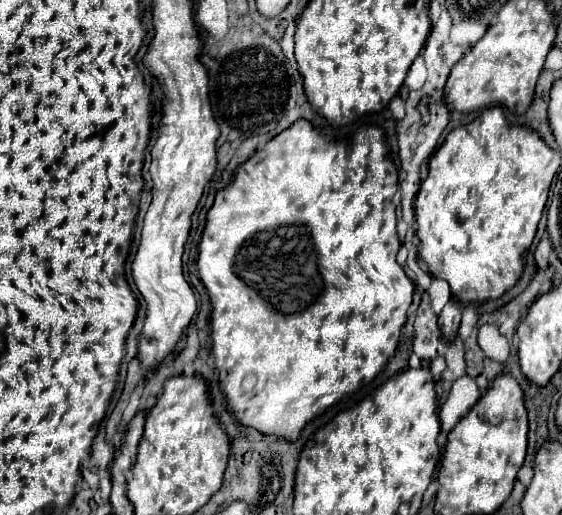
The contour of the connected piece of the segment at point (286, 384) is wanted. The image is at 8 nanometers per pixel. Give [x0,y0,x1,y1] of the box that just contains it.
[198,120,414,440]

